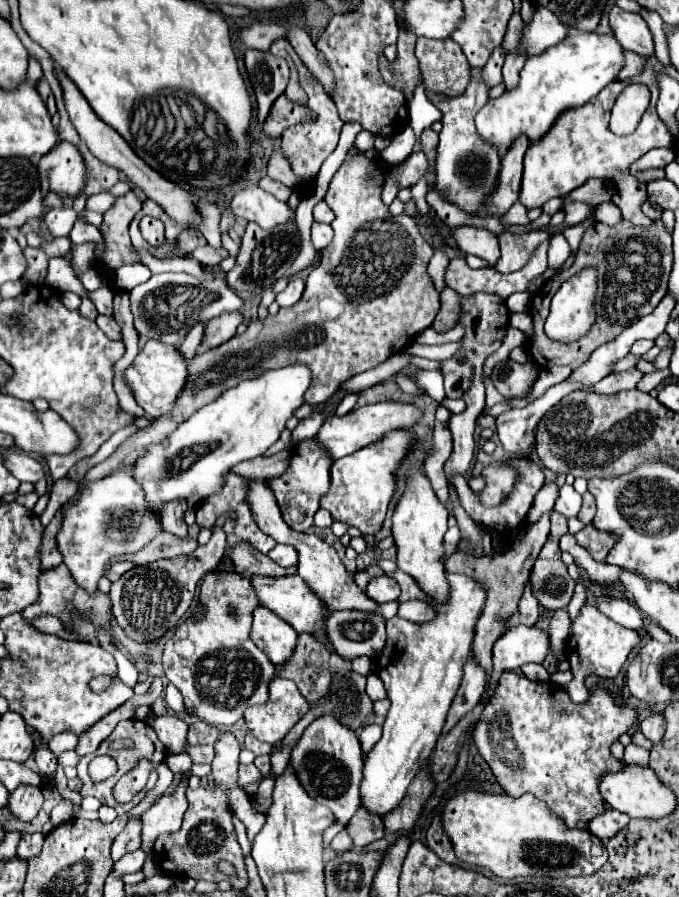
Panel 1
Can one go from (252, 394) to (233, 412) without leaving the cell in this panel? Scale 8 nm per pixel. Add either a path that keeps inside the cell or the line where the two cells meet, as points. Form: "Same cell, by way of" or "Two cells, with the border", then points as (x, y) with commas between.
Same cell, by way of (243, 402)

